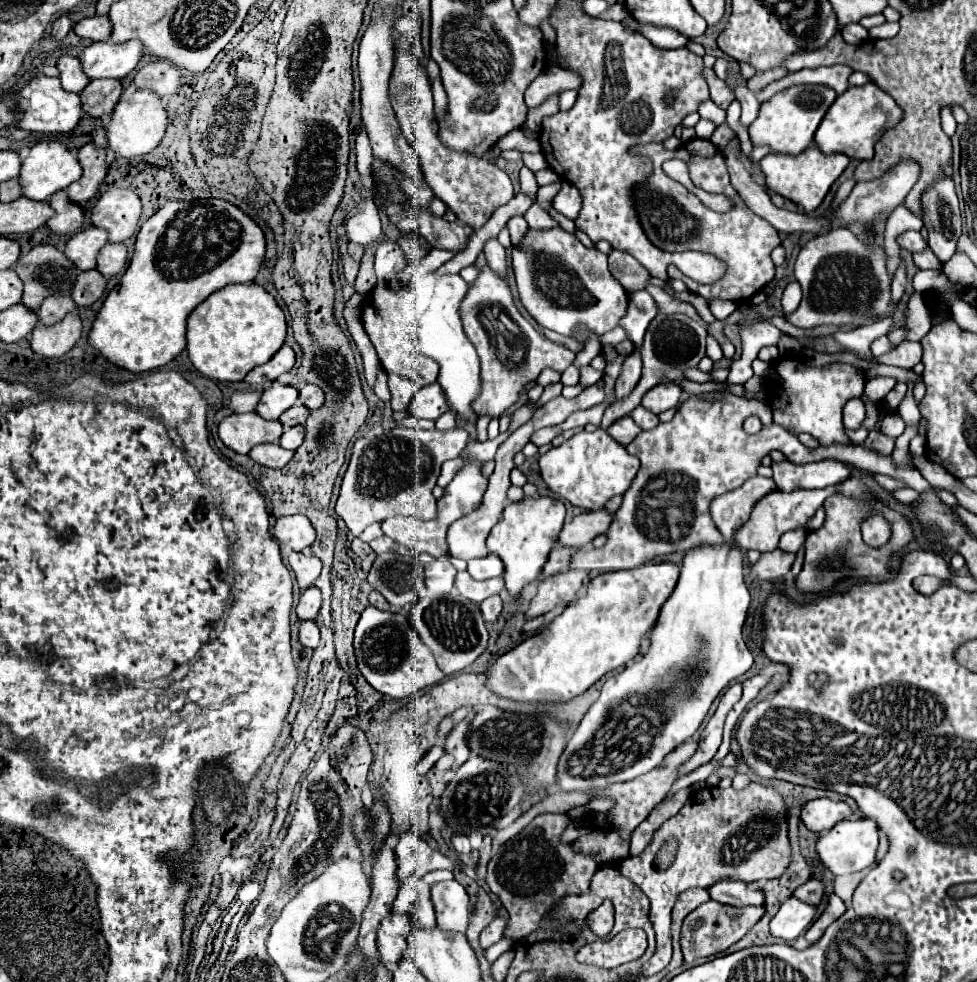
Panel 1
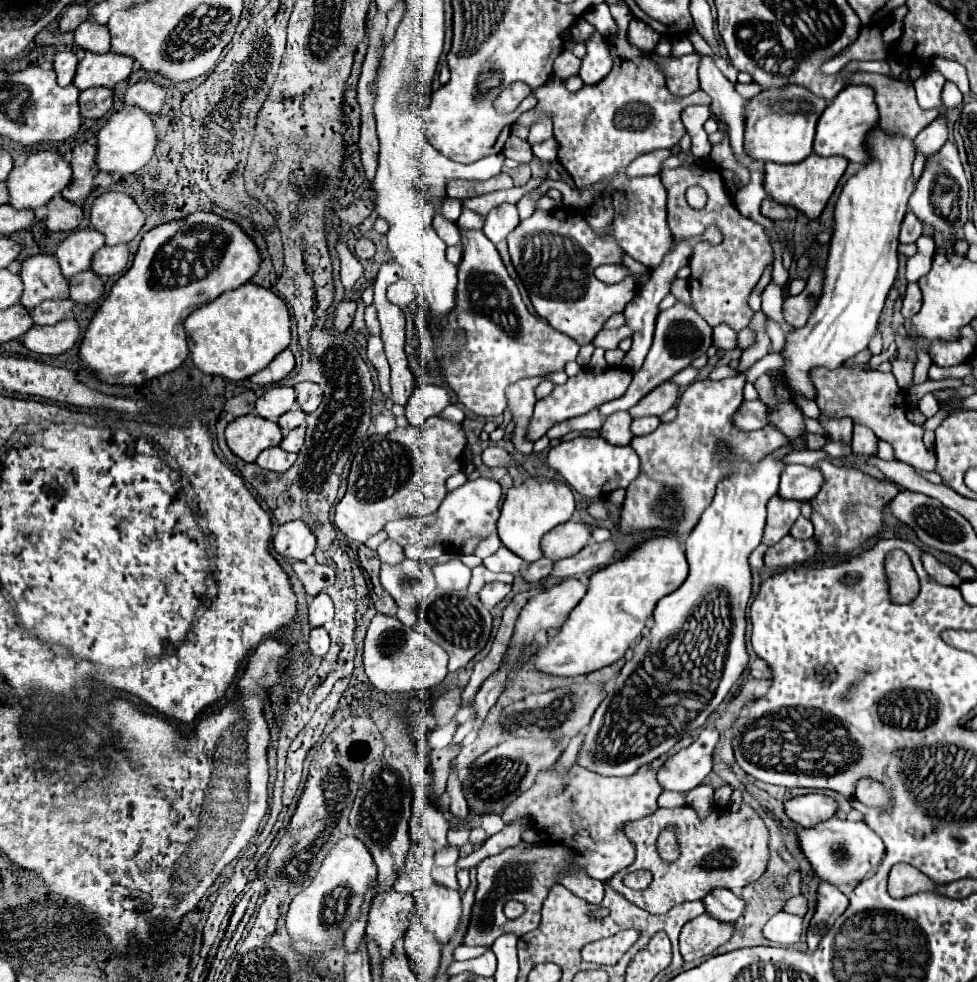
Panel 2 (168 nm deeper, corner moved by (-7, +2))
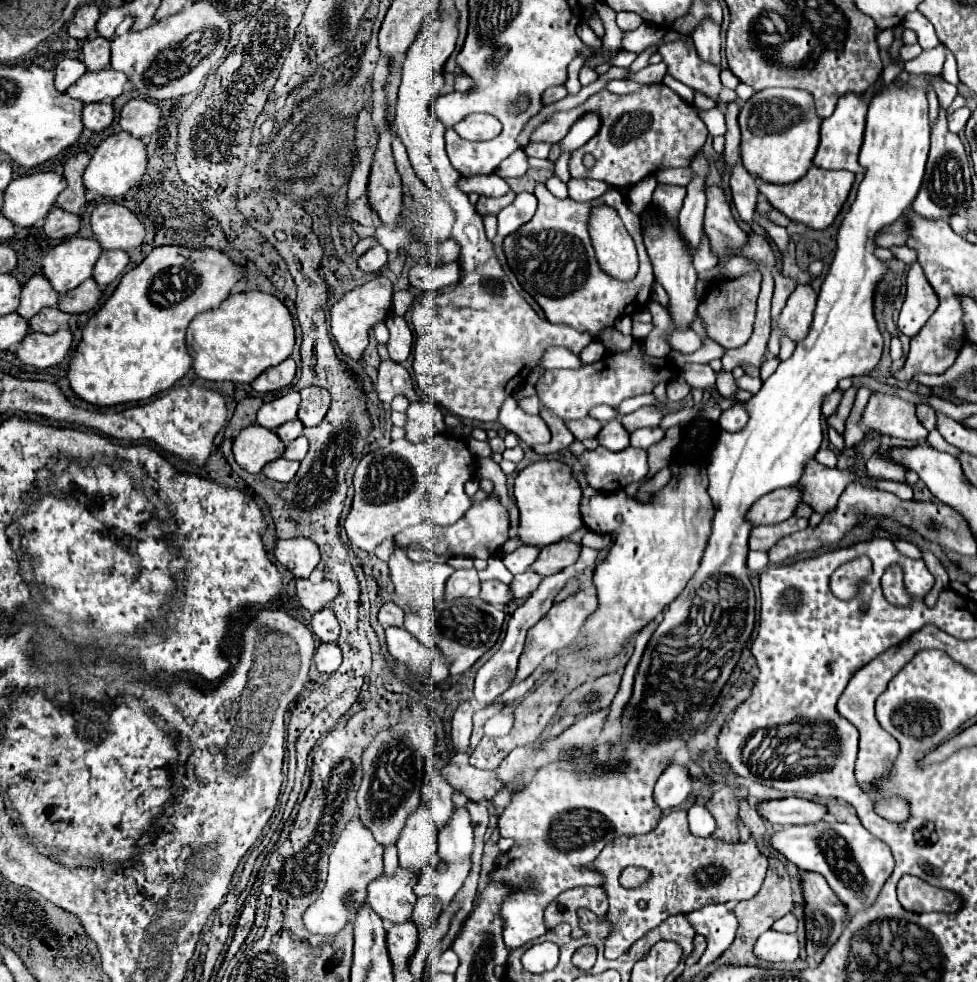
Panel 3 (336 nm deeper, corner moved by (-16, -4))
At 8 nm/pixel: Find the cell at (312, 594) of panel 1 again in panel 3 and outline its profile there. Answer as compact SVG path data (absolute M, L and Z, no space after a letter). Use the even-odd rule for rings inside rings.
M330 607L314 613L310 625L312 625L312 631L318 635L320 641L324 641L324 643L338 641L340 625L338 625L338 619L336 619L336 615L334 615L334 611Z

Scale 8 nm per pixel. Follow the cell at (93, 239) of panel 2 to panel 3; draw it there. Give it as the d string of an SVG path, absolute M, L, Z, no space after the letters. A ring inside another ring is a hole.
M70 237L46 253L42 259L42 273L50 279L52 287L64 295L92 277L100 253L102 247L96 239Z

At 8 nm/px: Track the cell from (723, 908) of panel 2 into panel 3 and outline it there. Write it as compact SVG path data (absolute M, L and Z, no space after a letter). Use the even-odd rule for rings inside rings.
M712 903L702 909L688 913L688 921L694 925L696 933L708 939L706 965L720 957L736 937L738 919L726 903Z

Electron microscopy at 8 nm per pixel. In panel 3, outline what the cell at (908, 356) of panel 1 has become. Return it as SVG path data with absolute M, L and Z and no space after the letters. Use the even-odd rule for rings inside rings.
M920 403L918 407L916 407L916 413L918 413L918 419L920 419L920 423L928 429L928 431L932 431L934 427L936 427L936 419L934 419L934 409L928 405L928 403Z

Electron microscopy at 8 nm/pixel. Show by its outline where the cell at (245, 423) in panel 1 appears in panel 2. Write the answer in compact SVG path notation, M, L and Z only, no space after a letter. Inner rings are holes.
M243 415L227 425L225 439L235 457L245 463L255 463L263 449L281 443L283 433L277 423L261 419L259 415Z

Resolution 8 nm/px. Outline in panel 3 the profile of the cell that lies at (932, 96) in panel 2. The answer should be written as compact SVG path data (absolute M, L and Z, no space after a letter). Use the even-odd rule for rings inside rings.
M946 49L946 61L944 61L942 77L944 77L944 81L948 81L948 83L952 83L952 85L958 85L958 83L960 83L958 71L956 71L956 59L954 59L954 55L952 55L950 49Z

